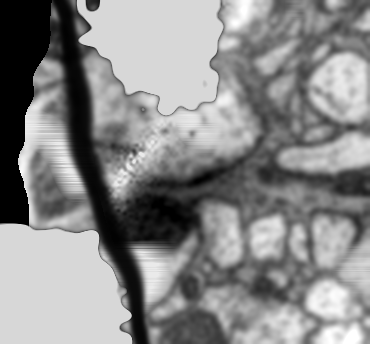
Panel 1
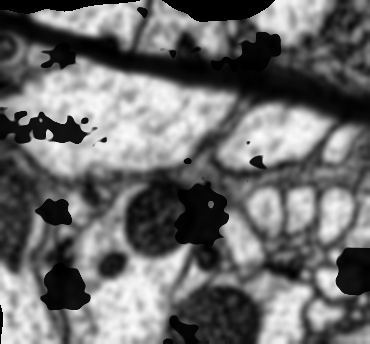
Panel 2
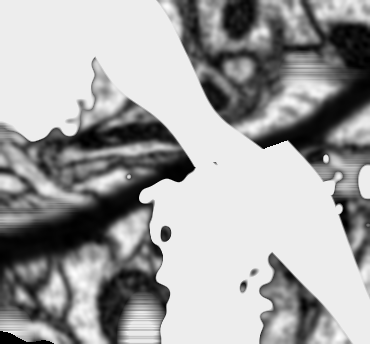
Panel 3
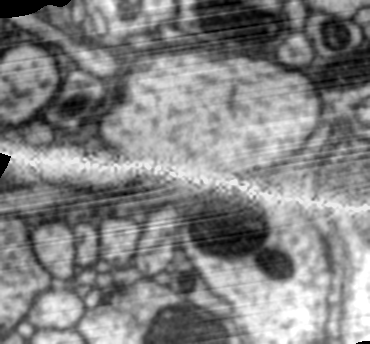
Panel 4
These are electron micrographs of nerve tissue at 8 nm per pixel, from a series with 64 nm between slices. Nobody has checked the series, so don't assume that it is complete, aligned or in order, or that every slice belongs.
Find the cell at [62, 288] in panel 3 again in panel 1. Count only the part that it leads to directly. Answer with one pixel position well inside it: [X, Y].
[339, 339]

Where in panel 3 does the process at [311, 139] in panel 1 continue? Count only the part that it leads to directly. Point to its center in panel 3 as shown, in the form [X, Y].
[85, 169]

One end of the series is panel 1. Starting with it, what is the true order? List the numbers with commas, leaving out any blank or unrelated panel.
1, 4, 2, 3

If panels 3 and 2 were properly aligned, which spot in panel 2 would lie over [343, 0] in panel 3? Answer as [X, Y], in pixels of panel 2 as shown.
[104, 16]

